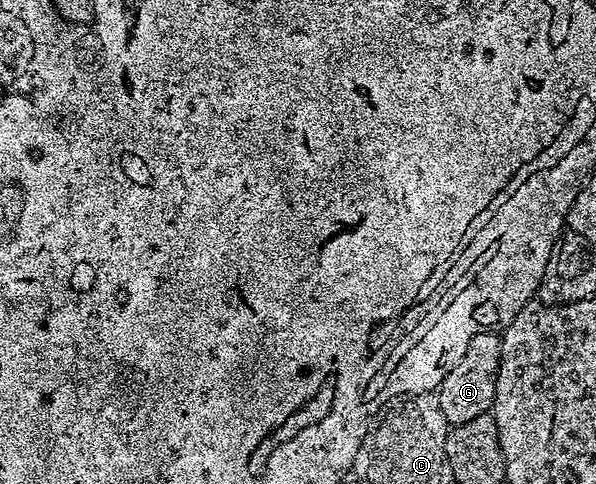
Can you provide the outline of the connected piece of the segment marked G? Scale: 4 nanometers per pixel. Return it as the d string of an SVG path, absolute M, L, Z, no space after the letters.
M497 332L477 333L468 343L468 351L464 351L460 363L456 363L456 367L448 371L448 375L436 390L440 411L444 411L447 426L468 423L468 419L476 419L476 415L484 415L493 410L501 354L502 339Z

